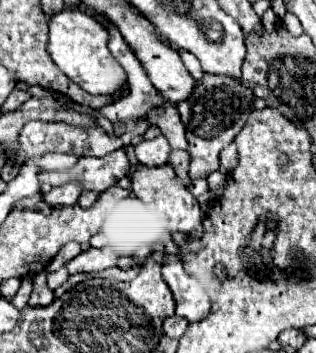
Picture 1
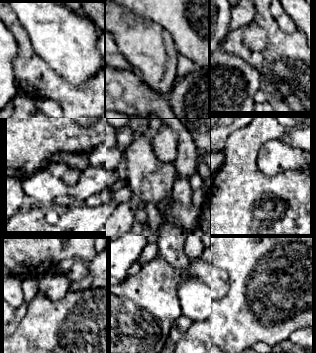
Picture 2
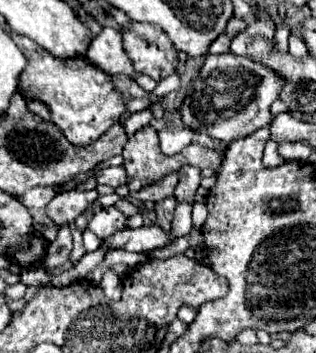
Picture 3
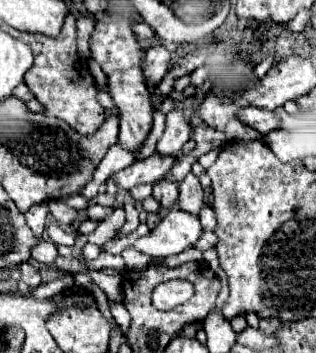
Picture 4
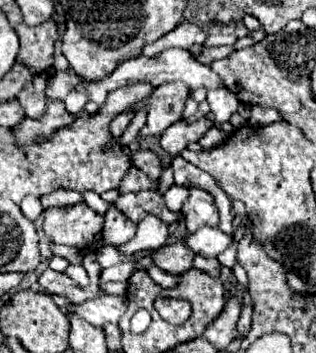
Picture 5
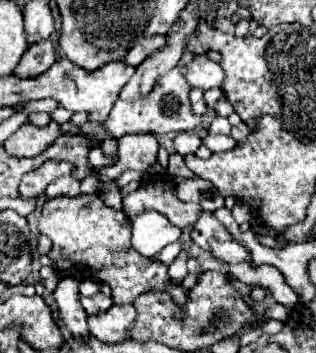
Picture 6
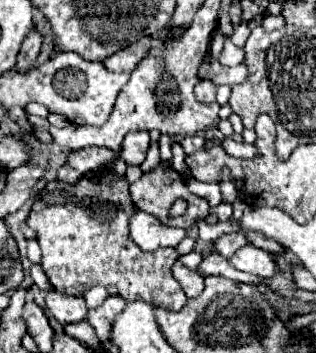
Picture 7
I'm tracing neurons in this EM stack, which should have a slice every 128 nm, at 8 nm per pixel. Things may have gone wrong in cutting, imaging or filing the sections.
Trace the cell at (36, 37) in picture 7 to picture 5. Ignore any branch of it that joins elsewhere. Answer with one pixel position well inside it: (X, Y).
(35, 2)

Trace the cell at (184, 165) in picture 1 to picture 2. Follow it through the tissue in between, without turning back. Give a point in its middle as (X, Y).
(182, 193)

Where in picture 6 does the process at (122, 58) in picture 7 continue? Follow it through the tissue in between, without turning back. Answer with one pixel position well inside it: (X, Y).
(145, 49)

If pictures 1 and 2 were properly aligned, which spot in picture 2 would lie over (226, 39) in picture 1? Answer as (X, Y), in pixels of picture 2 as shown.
(220, 31)

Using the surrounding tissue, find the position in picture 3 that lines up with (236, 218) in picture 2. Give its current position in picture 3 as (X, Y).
(238, 222)

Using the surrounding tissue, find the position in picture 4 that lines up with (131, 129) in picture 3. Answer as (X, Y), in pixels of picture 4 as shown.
(129, 125)

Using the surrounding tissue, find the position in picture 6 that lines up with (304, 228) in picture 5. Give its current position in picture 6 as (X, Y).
(302, 227)

